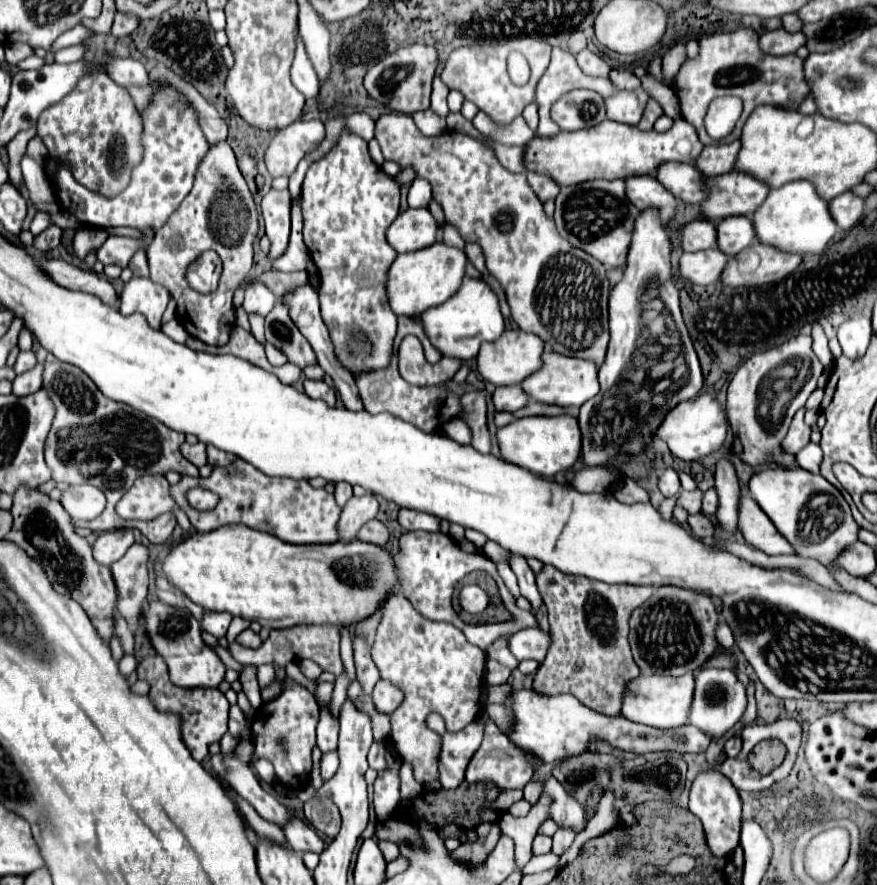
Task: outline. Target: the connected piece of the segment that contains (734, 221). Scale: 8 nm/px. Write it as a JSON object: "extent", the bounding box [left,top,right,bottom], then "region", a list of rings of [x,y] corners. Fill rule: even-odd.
{"extent":[717,215,757,257],"region":[[[745,215],[721,219],[717,223],[717,243],[723,253],[729,253],[731,257],[735,257],[739,251],[757,243],[753,221]]]}

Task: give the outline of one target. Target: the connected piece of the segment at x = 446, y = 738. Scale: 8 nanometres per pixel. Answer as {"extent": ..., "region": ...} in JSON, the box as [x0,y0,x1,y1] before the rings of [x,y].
{"extent":[428,714,484,789],"region":[[[439,714],[429,715],[428,718],[437,718],[437,733],[441,733],[441,739],[443,739],[441,753],[437,757],[437,761],[439,761],[439,783],[445,789],[455,789],[465,777],[465,767],[469,763],[471,753],[475,753],[477,745],[481,743],[484,725],[473,721],[457,733],[449,733]]]}

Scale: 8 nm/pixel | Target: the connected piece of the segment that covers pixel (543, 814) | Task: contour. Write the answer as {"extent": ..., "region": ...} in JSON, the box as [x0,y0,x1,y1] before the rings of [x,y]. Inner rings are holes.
{"extent":[499,793,553,865],"region":[[[543,793],[541,795],[541,801],[539,805],[531,807],[529,815],[527,817],[511,817],[511,815],[501,815],[499,819],[499,827],[503,833],[511,835],[513,841],[515,841],[515,853],[517,853],[517,865],[527,865],[529,859],[533,857],[533,851],[531,851],[531,845],[533,845],[533,839],[537,835],[537,829],[541,827],[541,823],[549,817],[549,807],[551,807],[553,799],[549,793]]]}

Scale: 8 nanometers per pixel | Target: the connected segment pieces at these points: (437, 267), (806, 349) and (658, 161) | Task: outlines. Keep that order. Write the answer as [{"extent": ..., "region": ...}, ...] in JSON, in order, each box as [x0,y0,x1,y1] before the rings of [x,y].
[{"extent":[389,243,469,317],"region":[[[435,243],[431,247],[397,255],[397,261],[389,269],[389,305],[397,315],[417,317],[431,307],[445,303],[459,291],[459,285],[465,279],[465,267],[469,259],[465,251],[457,247],[449,247],[445,243]]]},{"extent":[727,337,823,469],"region":[[[795,337],[779,347],[773,347],[765,353],[757,353],[751,359],[747,359],[737,373],[733,375],[729,389],[727,389],[727,413],[729,413],[729,423],[731,423],[731,431],[733,431],[733,443],[731,443],[731,451],[747,465],[751,467],[767,467],[771,463],[779,465],[781,469],[797,469],[797,459],[793,453],[787,453],[781,447],[781,441],[785,439],[791,419],[793,415],[805,405],[807,397],[815,391],[817,387],[817,379],[823,373],[823,365],[819,363],[819,359],[813,355],[811,351],[811,337]]]},{"extent":[525,119,703,185],"region":[[[605,119],[597,127],[583,131],[565,133],[561,131],[553,139],[533,137],[525,147],[525,167],[527,171],[537,171],[553,177],[559,185],[581,183],[587,179],[627,179],[635,175],[657,175],[657,169],[669,161],[693,163],[703,151],[703,143],[697,139],[693,125],[685,119],[675,119],[673,127],[665,133],[655,129],[641,131],[639,127],[617,123]]]}]

